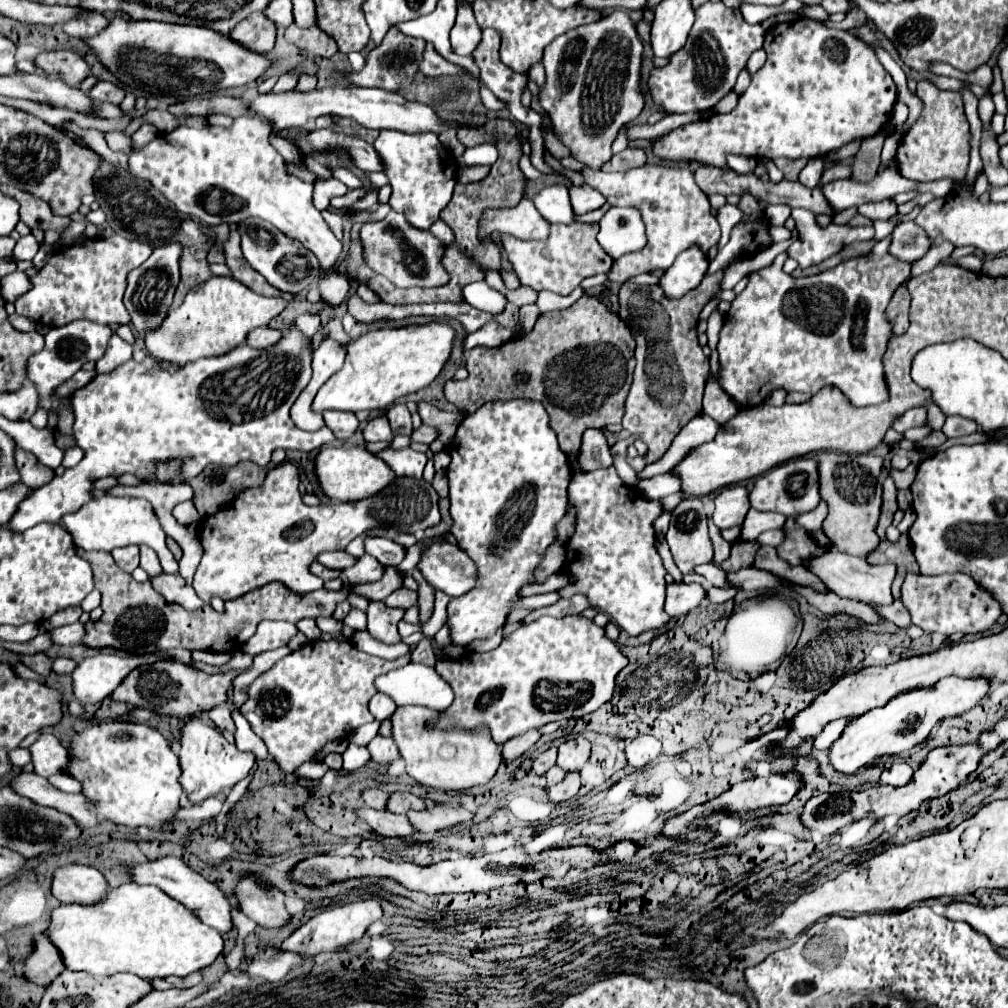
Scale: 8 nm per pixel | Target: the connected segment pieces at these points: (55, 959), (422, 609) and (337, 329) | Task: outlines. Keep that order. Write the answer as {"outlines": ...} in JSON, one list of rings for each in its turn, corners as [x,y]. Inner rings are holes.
{"outlines":[[[[48,933],[34,937],[36,951],[26,961],[26,977],[38,985],[50,985],[60,971],[64,971],[64,961],[60,961],[58,949],[48,941]]],[[[414,568],[412,576],[418,583],[418,605],[420,624],[425,623],[432,615],[435,600],[435,590],[427,583],[417,568]]],[[[336,315],[328,325],[324,325],[324,333],[328,333],[328,337],[332,337],[332,339],[336,339],[338,343],[346,343],[346,341],[350,341],[350,335],[346,335],[344,333],[344,329],[342,329],[342,323],[340,323],[340,317]]]]}

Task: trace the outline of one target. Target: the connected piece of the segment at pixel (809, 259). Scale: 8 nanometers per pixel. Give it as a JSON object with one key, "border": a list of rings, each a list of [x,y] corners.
{"border":[[[793,208],[791,217],[796,222],[798,239],[788,247],[788,257],[796,259],[800,267],[818,265],[824,259],[836,255],[842,247],[852,241],[868,241],[874,239],[874,227],[850,227],[830,223],[828,227],[820,227],[816,215],[803,208]]]}

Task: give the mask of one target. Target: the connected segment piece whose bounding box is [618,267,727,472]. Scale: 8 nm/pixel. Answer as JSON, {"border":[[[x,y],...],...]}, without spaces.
{"border":[[[727,267],[722,268],[713,275],[705,276],[696,289],[686,293],[682,299],[668,299],[664,291],[658,285],[652,287],[642,287],[634,283],[624,283],[618,291],[620,299],[620,317],[634,329],[634,339],[636,339],[636,371],[634,371],[634,383],[630,387],[626,405],[624,405],[624,419],[622,427],[628,429],[630,433],[638,435],[646,445],[648,451],[644,457],[628,459],[632,467],[640,472],[646,465],[658,461],[666,449],[670,447],[672,439],[680,433],[680,429],[692,421],[698,413],[702,413],[702,397],[704,397],[704,387],[706,379],[710,373],[710,363],[708,357],[704,355],[700,343],[698,343],[698,317],[704,305],[710,301],[710,297],[720,290],[720,281]]]}

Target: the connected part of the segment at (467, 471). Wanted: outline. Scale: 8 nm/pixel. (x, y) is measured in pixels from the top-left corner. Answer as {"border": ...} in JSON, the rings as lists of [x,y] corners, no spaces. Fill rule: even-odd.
{"border":[[[512,399],[512,401],[490,401],[488,405],[482,405],[474,415],[466,415],[466,419],[460,423],[458,427],[458,441],[454,437],[454,441],[450,443],[448,447],[450,455],[452,455],[452,463],[448,467],[448,481],[450,481],[450,515],[454,519],[454,525],[450,529],[450,533],[458,539],[458,545],[460,549],[464,549],[472,561],[478,565],[478,587],[472,589],[470,593],[462,595],[462,597],[456,597],[456,599],[450,599],[448,603],[448,621],[446,625],[450,627],[450,639],[454,645],[468,645],[470,641],[474,639],[486,639],[490,637],[498,627],[502,627],[506,623],[506,615],[510,613],[510,605],[512,601],[516,599],[518,595],[518,589],[524,585],[524,583],[532,583],[534,577],[532,577],[532,571],[538,567],[538,561],[540,561],[540,555],[544,553],[544,549],[556,539],[556,523],[564,517],[566,513],[566,489],[568,489],[568,483],[570,483],[570,477],[572,477],[572,471],[570,471],[570,463],[568,463],[568,455],[562,453],[560,445],[558,445],[558,437],[556,437],[556,431],[550,427],[550,417],[548,413],[544,411],[544,407],[540,405],[540,401],[524,401],[524,399]]]}

